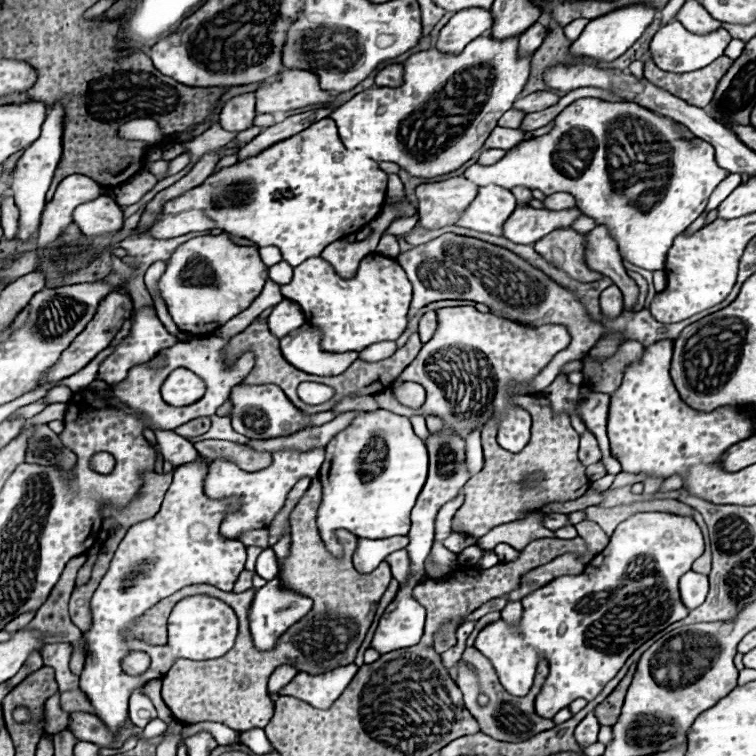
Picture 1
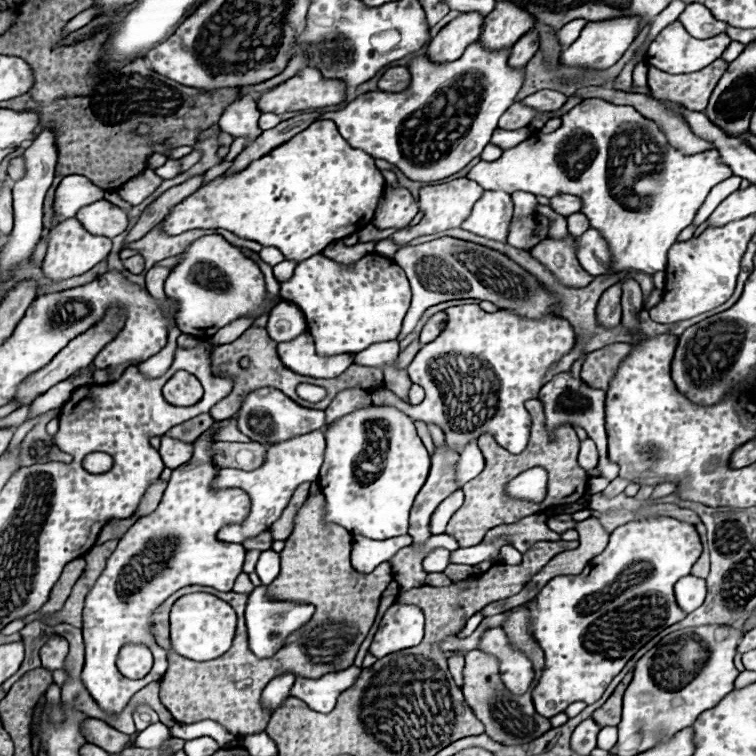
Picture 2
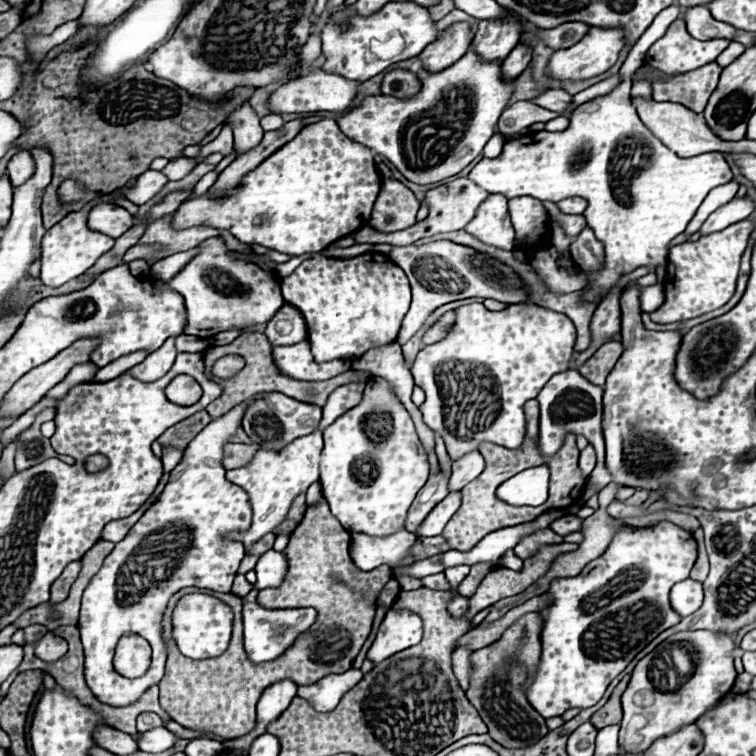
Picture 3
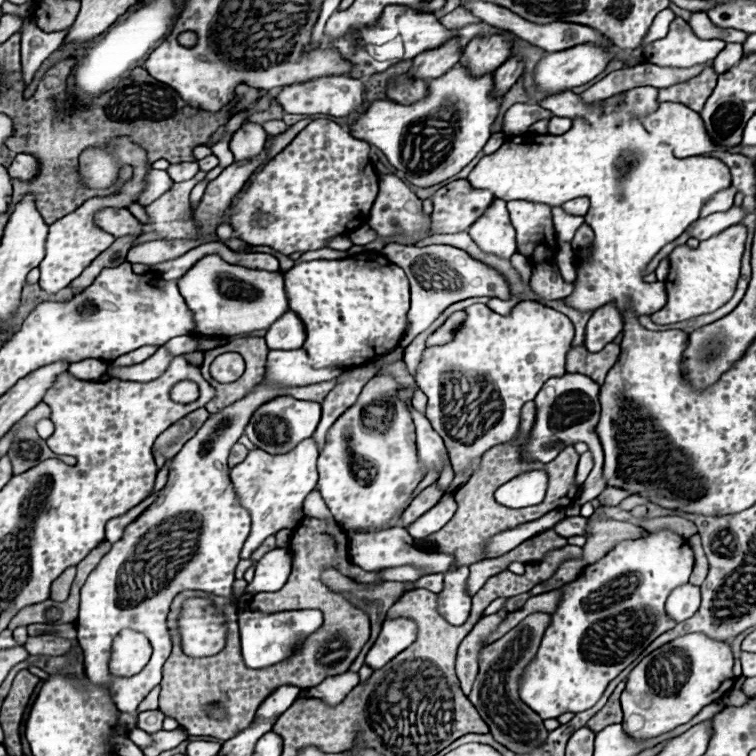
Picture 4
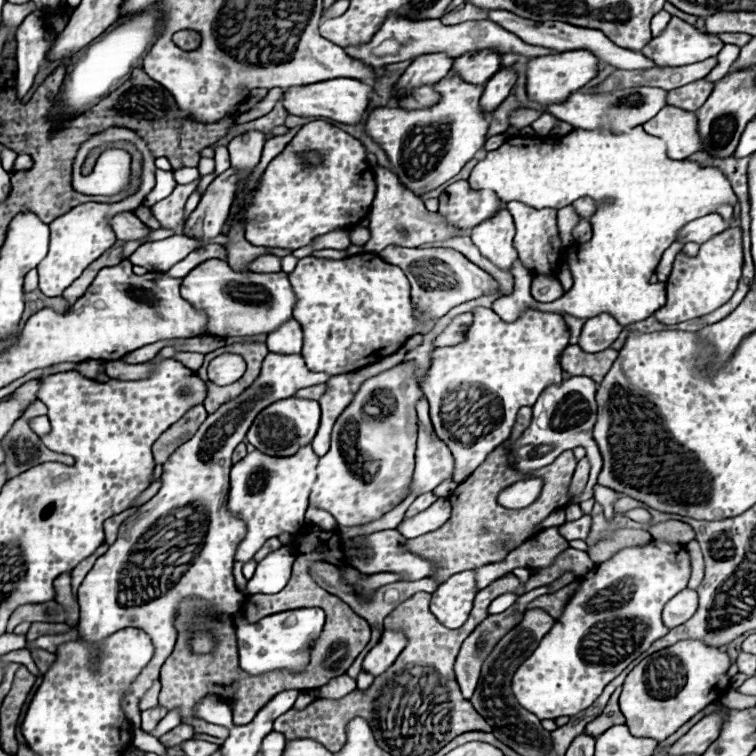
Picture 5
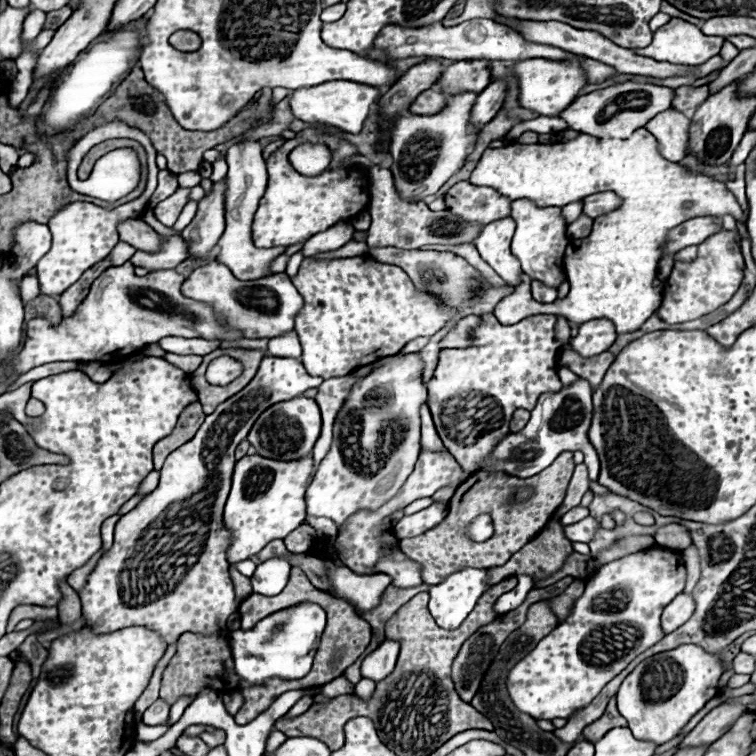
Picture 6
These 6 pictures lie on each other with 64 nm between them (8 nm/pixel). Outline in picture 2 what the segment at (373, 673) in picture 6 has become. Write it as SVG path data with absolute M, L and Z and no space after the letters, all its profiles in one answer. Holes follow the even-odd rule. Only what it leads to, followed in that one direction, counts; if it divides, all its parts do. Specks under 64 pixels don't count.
M394 602L372 640L370 652L376 658L384 658L392 652L418 646L424 636L424 612L414 604Z

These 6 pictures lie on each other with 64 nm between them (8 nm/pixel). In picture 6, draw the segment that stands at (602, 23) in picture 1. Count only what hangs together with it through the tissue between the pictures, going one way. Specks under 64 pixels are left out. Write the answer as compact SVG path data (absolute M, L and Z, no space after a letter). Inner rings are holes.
M572 56L568 60L546 60L546 58L536 58L536 60L524 60L524 62L518 62L514 66L514 74L518 76L520 80L520 104L524 108L530 108L542 116L558 116L558 112L562 112L576 96L578 96L578 90L586 86L586 70L582 66L586 56Z

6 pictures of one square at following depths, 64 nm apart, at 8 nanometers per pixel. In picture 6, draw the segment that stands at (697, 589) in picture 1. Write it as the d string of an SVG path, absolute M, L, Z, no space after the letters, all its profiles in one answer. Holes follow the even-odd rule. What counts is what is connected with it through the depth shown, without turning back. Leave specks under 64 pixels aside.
M682 592L678 594L662 612L662 630L668 634L676 628L680 628L692 614L694 614L696 602L692 598L692 594Z

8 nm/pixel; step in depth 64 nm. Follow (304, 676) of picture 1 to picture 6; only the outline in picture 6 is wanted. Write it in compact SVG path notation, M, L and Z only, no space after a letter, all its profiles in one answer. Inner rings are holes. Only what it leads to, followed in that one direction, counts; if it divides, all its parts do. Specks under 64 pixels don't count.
M338 676L336 680L320 686L318 694L326 696L326 698L336 698L336 696L342 696L342 694L352 694L354 692L354 684L350 680L346 680L344 676Z

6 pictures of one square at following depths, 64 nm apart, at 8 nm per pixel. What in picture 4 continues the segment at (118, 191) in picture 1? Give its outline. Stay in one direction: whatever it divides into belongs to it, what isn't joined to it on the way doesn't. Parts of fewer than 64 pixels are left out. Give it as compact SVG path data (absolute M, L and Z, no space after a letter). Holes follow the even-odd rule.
M148 170L146 174L146 188L140 192L142 196L136 198L138 204L142 206L148 206L150 202L154 202L158 196L162 196L166 190L170 190L172 186L172 180L168 176L166 170Z

